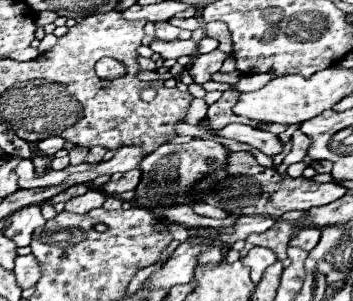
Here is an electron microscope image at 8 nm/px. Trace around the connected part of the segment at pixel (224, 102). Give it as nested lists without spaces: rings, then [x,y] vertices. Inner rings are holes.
[[[227,90],[227,92],[223,92],[223,96],[221,96],[215,104],[209,106],[207,116],[209,116],[211,128],[223,128],[223,126],[229,124],[229,122],[245,122],[245,124],[251,124],[251,126],[259,126],[259,122],[243,120],[243,118],[239,118],[239,116],[233,114],[231,108],[233,108],[233,104],[237,102],[237,96],[239,96],[239,92]]]

